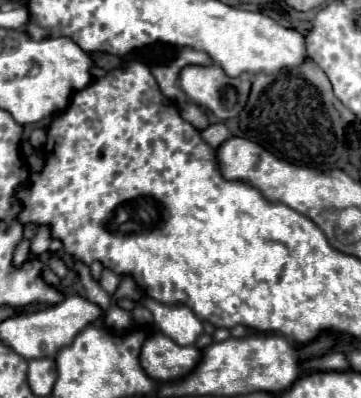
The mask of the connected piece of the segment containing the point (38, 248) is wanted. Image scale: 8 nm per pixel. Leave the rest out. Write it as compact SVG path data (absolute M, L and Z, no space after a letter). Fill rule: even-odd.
M41 226L41 228L37 230L37 234L35 234L35 238L31 240L31 256L39 258L43 252L47 252L49 244L51 244L49 228L43 228L43 226Z

